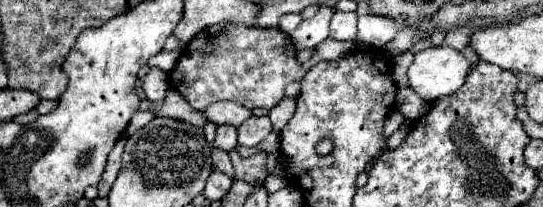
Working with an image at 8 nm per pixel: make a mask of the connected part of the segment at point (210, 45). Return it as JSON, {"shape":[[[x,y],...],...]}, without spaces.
{"shape":[[[216,24],[200,30],[188,44],[188,50],[184,50],[178,58],[178,64],[168,74],[168,84],[180,92],[180,96],[196,110],[204,110],[214,102],[220,100],[232,100],[240,102],[242,106],[254,110],[254,108],[266,108],[272,110],[282,98],[284,90],[290,82],[302,80],[302,76],[310,70],[310,64],[300,64],[296,60],[296,46],[292,44],[290,36],[284,34],[280,28],[256,28],[256,26],[242,26],[242,24]]]}

